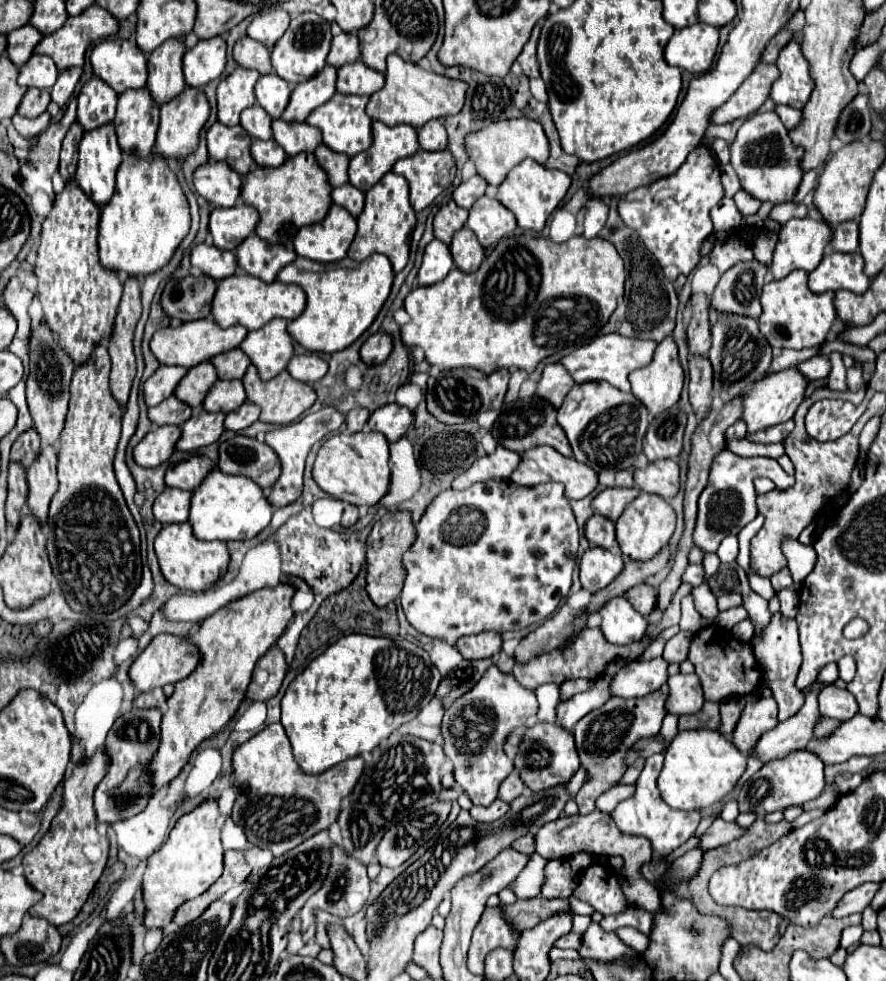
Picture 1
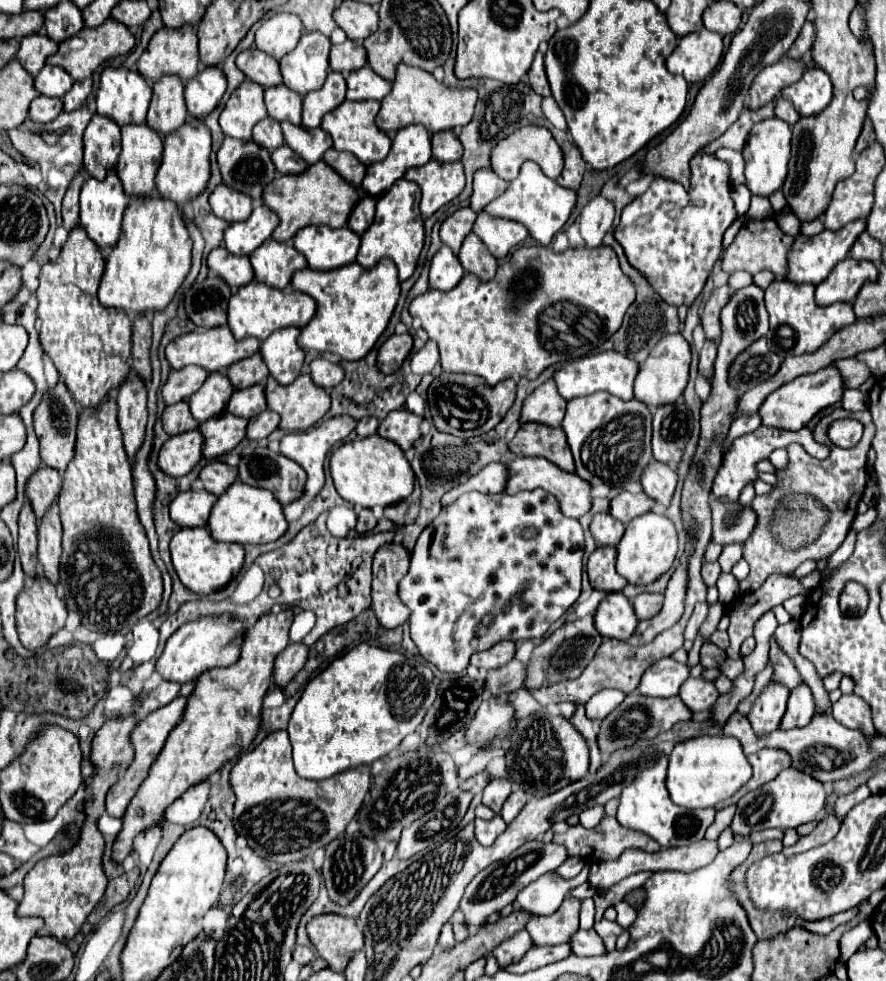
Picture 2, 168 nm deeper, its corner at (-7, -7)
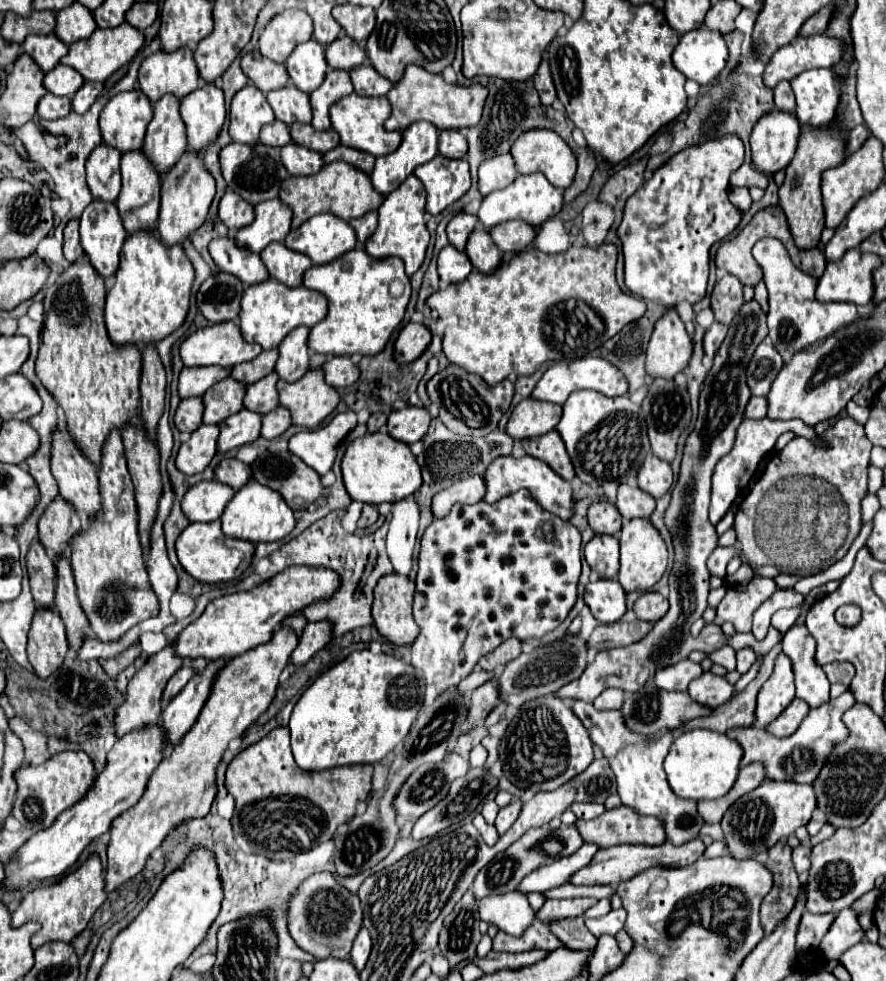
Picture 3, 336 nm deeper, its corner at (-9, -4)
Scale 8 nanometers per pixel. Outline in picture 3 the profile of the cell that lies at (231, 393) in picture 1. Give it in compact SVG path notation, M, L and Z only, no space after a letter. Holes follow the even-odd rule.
M270 373L264 379L260 379L258 383L248 385L244 407L254 413L260 413L260 415L266 415L272 409L276 409L280 405L276 381L278 381L278 373Z

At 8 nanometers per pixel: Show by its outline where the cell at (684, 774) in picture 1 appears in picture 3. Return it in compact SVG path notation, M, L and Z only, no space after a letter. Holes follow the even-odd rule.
M692 729L676 735L664 761L664 773L668 777L672 791L678 797L692 801L718 799L732 789L738 777L740 759L742 759L742 747L738 747L738 743L728 739L724 733L708 729Z

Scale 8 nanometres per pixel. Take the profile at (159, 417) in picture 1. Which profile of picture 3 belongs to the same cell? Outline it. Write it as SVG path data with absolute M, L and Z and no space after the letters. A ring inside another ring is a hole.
M190 397L182 399L178 405L178 411L174 415L174 423L178 431L196 431L202 425L202 413L204 413L204 403L202 397Z

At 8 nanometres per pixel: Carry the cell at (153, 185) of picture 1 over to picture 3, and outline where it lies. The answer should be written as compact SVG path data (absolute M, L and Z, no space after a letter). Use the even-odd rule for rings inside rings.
M136 231L122 247L116 283L106 295L106 327L114 345L154 345L174 333L186 321L194 267L180 245L164 247L156 233Z

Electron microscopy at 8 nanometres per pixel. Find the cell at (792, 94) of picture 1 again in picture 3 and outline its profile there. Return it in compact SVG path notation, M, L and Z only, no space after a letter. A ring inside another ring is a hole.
M810 69L792 79L796 115L802 125L822 127L836 117L840 87L830 69Z

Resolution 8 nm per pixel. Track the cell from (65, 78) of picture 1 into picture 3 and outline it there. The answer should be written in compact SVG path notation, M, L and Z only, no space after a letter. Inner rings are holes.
M86 81L86 83L78 89L78 93L72 97L72 109L74 109L76 113L80 113L80 115L86 113L86 111L92 107L92 103L98 99L100 91L102 91L102 83Z

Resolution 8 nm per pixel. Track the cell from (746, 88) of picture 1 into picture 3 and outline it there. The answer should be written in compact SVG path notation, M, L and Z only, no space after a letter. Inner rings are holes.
M826 33L802 37L798 35L792 43L778 49L764 69L764 83L776 87L780 81L790 81L802 71L826 67L832 69L844 55L844 43Z

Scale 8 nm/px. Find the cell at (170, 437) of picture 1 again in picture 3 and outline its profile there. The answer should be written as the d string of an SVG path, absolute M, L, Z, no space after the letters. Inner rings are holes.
M200 425L200 429L192 433L190 441L182 443L176 457L176 467L186 475L202 473L216 455L218 435L218 425Z

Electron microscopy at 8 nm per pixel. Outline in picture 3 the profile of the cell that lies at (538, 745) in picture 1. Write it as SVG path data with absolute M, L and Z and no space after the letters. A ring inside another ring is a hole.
M544 695L526 701L514 719L508 723L504 737L500 739L500 763L504 775L520 789L552 791L578 773L582 773L594 759L594 743L582 721L574 715L570 705L556 697Z

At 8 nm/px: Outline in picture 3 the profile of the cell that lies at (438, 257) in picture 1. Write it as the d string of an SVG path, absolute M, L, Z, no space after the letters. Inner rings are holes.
M446 245L438 255L438 273L444 283L460 283L464 281L472 271L472 263L466 257L466 253L454 249L452 245Z

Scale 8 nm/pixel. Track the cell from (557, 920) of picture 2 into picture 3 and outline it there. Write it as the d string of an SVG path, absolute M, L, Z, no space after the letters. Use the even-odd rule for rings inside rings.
M574 897L574 899L550 899L544 903L544 907L536 913L536 917L544 923L550 923L552 919L566 919L582 915L590 905L596 905L594 897Z

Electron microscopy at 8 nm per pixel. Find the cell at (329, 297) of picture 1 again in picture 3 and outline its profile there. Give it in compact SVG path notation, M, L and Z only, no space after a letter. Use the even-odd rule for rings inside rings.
M354 247L350 253L326 265L312 265L304 273L304 287L326 295L328 317L312 327L308 347L322 355L376 355L380 353L394 329L400 325L406 305L410 301L410 279L404 273L402 259L386 257L372 259L364 247ZM398 279L404 283L400 297L390 295L390 283Z

